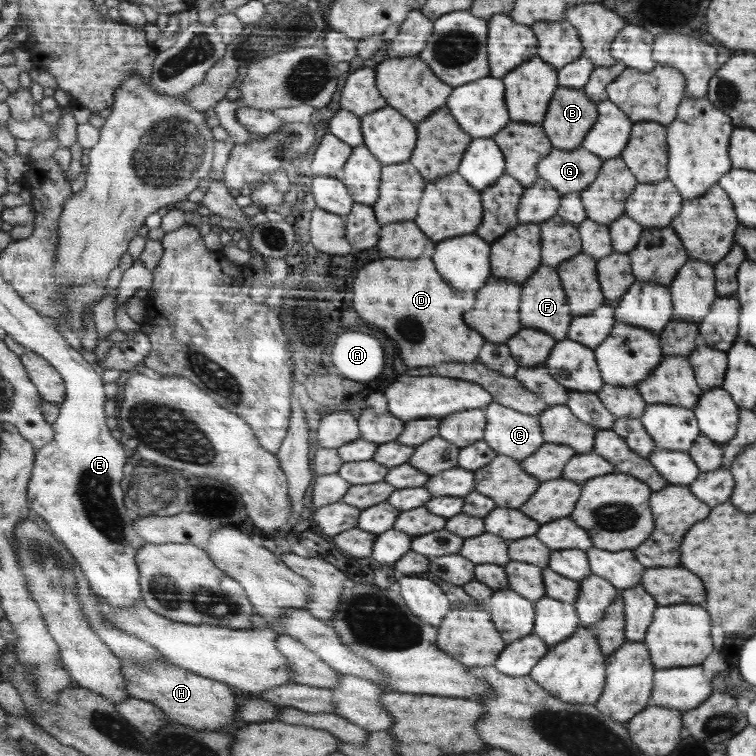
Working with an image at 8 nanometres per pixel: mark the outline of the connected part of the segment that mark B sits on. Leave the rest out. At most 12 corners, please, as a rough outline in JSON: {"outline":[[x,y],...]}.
{"outline":[[562,87],[544,127],[554,149],[577,150],[598,118],[583,88]]}

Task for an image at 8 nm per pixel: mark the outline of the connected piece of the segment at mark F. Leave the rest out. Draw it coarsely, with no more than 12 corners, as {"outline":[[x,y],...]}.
{"outline":[[555,267],[521,290],[522,326],[568,336],[572,308]]}

